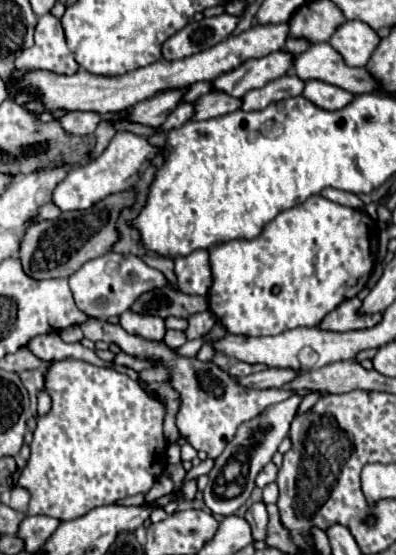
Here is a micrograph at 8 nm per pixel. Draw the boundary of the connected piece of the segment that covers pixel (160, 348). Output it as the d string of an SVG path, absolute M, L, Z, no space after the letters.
M87 320L81 324L81 330L85 338L97 342L103 340L107 344L117 344L125 354L147 358L155 366L163 366L169 374L169 386L179 394L181 406L175 414L175 424L181 432L181 436L195 448L207 452L209 458L217 458L225 442L231 442L231 436L235 436L235 428L239 424L253 420L263 412L267 406L287 400L287 396L307 396L311 390L283 390L283 388L267 388L267 390L255 390L255 388L243 388L237 378L233 378L229 372L219 368L213 362L201 362L199 358L185 358L179 356L175 350L171 350L165 342L151 342L151 340L139 340L139 336L131 336L129 332L123 332L119 324L109 324L105 320Z

